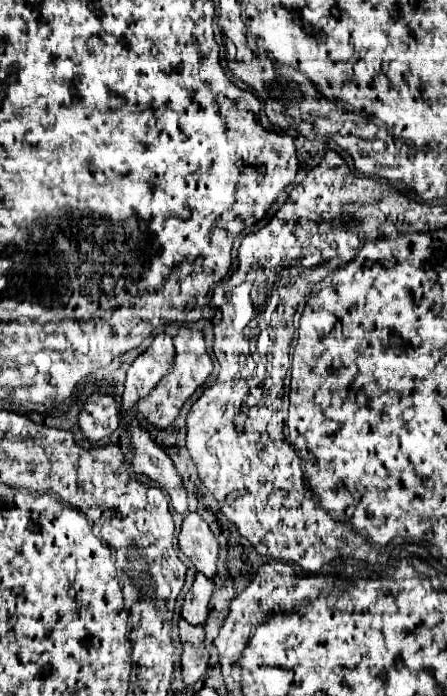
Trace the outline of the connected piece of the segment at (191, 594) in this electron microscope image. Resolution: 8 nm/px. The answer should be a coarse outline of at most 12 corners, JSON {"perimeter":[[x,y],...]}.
{"perimeter":[[197,574],[185,594],[181,616],[203,624],[209,616],[213,582]]}

